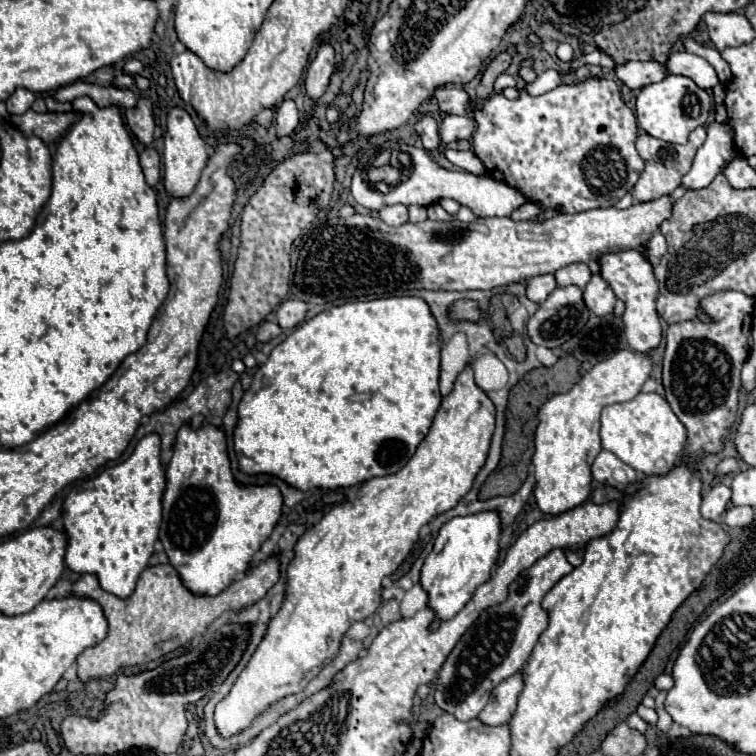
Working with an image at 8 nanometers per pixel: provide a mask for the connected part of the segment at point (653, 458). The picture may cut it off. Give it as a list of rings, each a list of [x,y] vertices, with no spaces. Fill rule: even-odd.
[[[637,394],[629,402],[609,404],[601,412],[601,446],[645,476],[667,474],[681,456],[685,426],[659,394]]]

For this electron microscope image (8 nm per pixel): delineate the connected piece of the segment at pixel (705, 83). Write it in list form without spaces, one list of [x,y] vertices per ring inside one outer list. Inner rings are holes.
[[[673,52],[673,54],[669,54],[665,68],[667,68],[667,74],[673,72],[673,74],[681,74],[681,76],[691,78],[703,90],[711,90],[719,84],[713,66],[697,54]]]

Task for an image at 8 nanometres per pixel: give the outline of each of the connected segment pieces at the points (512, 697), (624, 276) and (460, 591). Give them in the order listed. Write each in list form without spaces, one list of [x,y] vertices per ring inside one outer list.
[[[523,670],[515,672],[513,676],[505,678],[493,688],[487,706],[479,714],[481,722],[489,726],[499,726],[509,722],[517,708],[517,698],[521,692],[523,692]]]
[[[623,250],[615,254],[603,254],[597,262],[601,266],[601,278],[609,284],[615,296],[625,302],[623,332],[629,346],[637,352],[651,352],[661,342],[661,324],[659,324],[659,314],[655,310],[659,286],[649,258],[645,256],[645,252],[639,250]]]
[[[479,512],[471,516],[457,516],[449,520],[433,544],[431,554],[425,558],[419,584],[429,594],[427,606],[433,610],[433,622],[429,630],[437,630],[441,622],[453,618],[473,596],[473,592],[489,580],[491,568],[499,556],[501,520],[493,512]]]

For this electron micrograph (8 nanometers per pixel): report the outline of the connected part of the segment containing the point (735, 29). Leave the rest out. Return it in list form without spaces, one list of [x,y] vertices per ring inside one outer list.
[[[707,12],[703,16],[707,24],[707,32],[711,42],[717,50],[725,50],[729,46],[739,46],[749,42],[749,20],[745,16],[739,16],[735,12],[719,14],[719,12]]]

